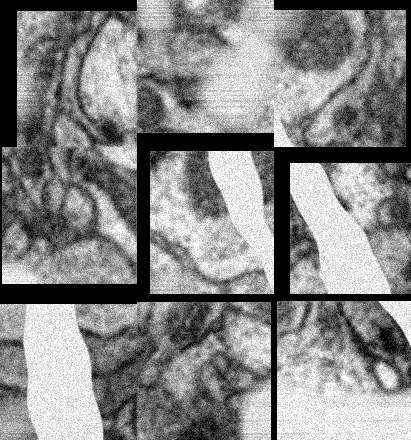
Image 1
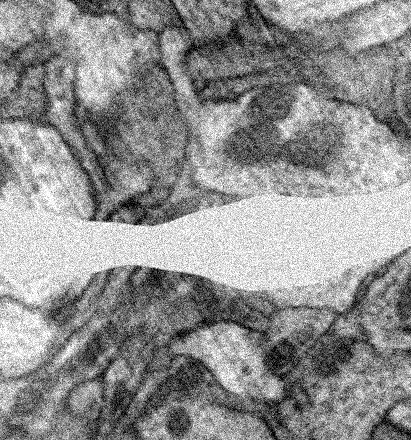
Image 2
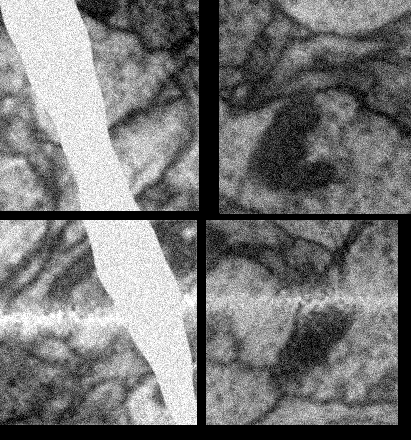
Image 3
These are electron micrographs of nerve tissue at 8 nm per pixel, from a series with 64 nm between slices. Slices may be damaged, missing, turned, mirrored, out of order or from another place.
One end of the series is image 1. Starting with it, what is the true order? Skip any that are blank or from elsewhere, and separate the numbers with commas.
1, 2, 3

